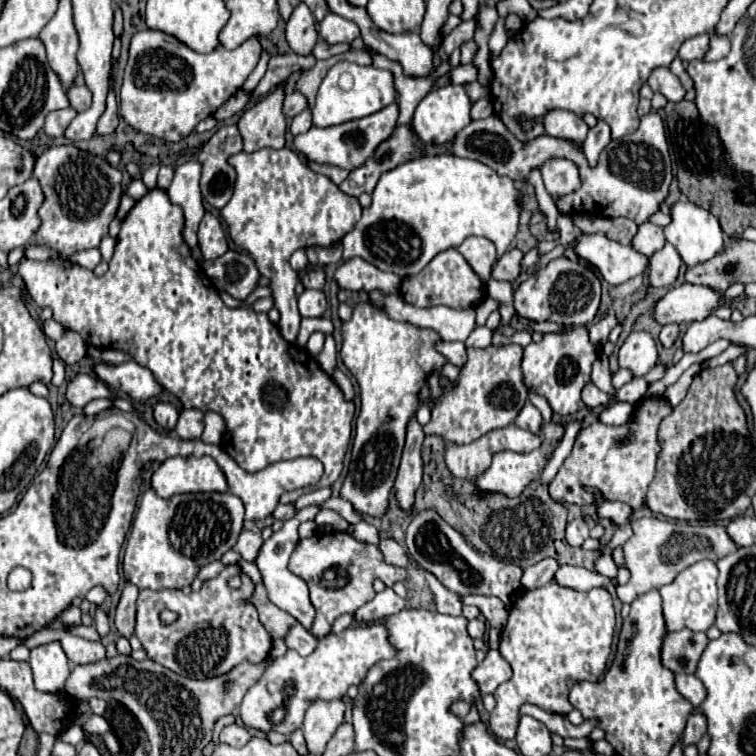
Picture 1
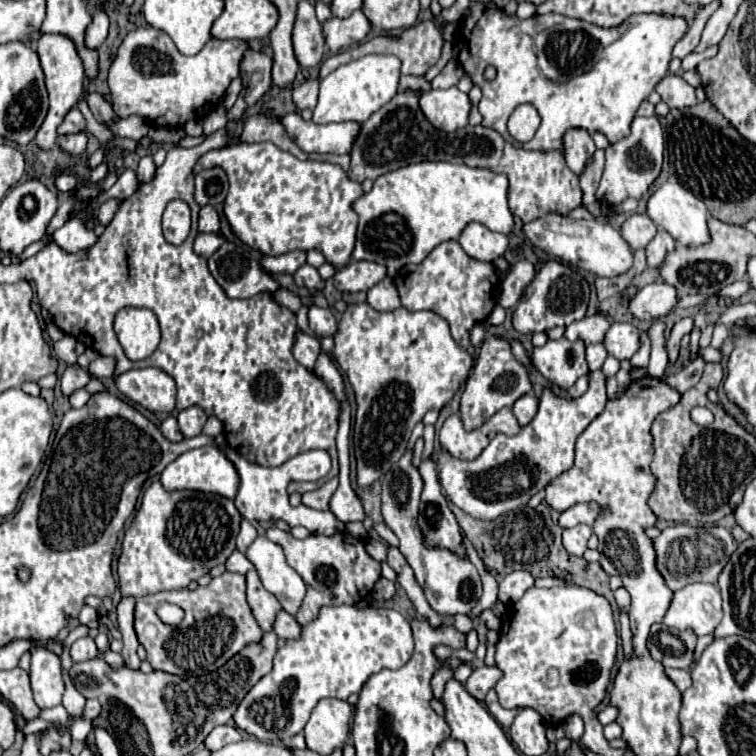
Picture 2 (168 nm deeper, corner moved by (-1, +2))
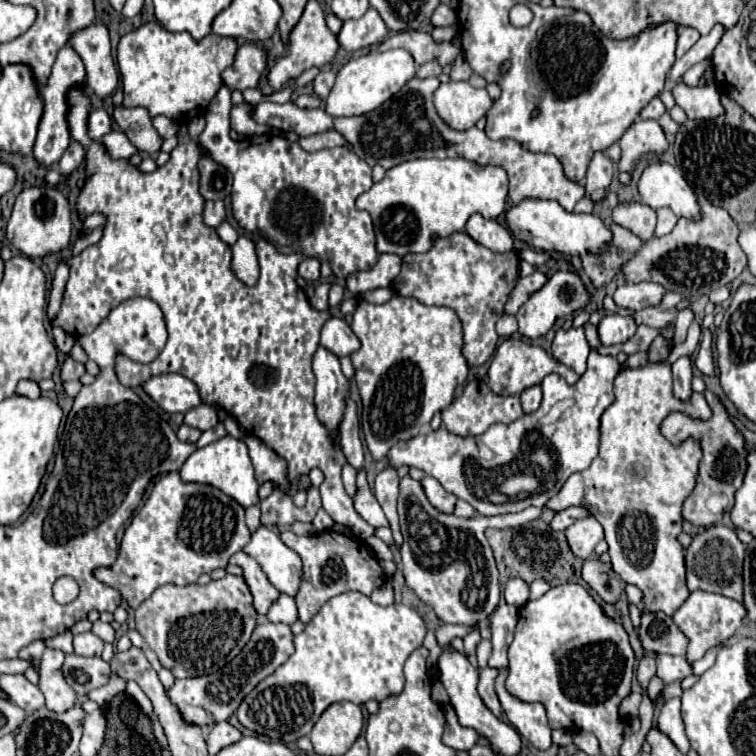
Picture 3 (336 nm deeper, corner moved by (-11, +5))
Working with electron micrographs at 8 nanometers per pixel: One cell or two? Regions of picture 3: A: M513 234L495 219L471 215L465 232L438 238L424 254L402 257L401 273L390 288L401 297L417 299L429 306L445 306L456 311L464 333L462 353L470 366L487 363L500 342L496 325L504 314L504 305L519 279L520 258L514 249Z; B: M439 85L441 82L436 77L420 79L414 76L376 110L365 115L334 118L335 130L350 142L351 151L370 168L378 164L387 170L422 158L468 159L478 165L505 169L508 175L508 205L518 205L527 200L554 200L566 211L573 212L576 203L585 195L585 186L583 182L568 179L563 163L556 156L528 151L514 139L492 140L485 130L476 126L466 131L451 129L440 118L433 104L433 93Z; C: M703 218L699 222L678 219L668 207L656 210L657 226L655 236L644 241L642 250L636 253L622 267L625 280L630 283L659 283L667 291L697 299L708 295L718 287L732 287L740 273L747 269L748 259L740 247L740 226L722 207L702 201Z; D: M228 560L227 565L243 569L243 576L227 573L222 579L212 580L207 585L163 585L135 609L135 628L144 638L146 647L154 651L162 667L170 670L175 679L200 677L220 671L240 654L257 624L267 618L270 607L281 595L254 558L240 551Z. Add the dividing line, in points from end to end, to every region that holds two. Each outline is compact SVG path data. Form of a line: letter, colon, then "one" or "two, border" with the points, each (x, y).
A: two, border (465, 233), (494, 252), (504, 252), (513, 249)
B: one
C: two, border (678, 219), (669, 232), (662, 236), (655, 236)
D: two, border (243, 576), (242, 578), (251, 594), (253, 607), (261, 619)

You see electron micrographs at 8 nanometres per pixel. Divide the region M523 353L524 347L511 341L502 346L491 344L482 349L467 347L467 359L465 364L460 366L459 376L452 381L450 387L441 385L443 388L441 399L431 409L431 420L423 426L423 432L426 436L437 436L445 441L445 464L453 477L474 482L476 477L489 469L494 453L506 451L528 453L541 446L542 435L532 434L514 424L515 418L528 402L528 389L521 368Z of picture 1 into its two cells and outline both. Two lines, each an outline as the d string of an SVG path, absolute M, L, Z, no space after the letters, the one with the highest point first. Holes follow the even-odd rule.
M511 343L490 345L485 348L466 348L467 359L459 376L447 387L441 385L441 399L431 409L431 420L423 426L427 436L437 436L450 444L470 444L481 436L507 428L528 402L521 361L524 347Z
M513 423L510 424L510 426L507 426L507 428L501 428L501 430L489 432L489 434L481 436L478 440L470 442L470 444L457 445L446 443L446 450L444 451L445 464L453 477L474 482L476 477L481 476L482 472L489 469L492 464L494 453L506 451L515 453L533 452L533 449L541 446L541 441L542 435L532 434L527 430L522 430Z

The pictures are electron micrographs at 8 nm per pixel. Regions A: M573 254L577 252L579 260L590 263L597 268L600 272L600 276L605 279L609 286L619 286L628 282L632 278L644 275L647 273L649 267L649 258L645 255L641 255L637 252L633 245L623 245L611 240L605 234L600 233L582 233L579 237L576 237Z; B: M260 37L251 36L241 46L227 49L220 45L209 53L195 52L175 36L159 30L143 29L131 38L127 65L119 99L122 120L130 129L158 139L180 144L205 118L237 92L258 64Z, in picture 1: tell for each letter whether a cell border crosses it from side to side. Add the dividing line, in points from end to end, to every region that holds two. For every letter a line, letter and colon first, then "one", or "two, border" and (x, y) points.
A: one
B: one

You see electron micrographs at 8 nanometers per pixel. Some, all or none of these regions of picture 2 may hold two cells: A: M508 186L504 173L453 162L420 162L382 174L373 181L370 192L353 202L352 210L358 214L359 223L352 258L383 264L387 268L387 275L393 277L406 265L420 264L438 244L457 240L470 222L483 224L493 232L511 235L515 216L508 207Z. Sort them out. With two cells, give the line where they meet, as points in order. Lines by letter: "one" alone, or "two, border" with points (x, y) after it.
A: one

